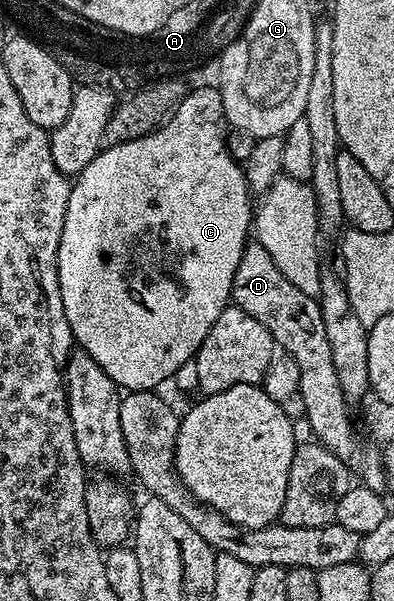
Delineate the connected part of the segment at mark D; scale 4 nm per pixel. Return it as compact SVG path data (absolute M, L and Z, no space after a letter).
M257 240L246 243L246 251L240 256L240 264L236 268L230 296L233 305L248 312L248 316L260 320L260 324L268 328L275 342L279 338L328 338L319 299L296 288L295 284L280 272L272 256Z

